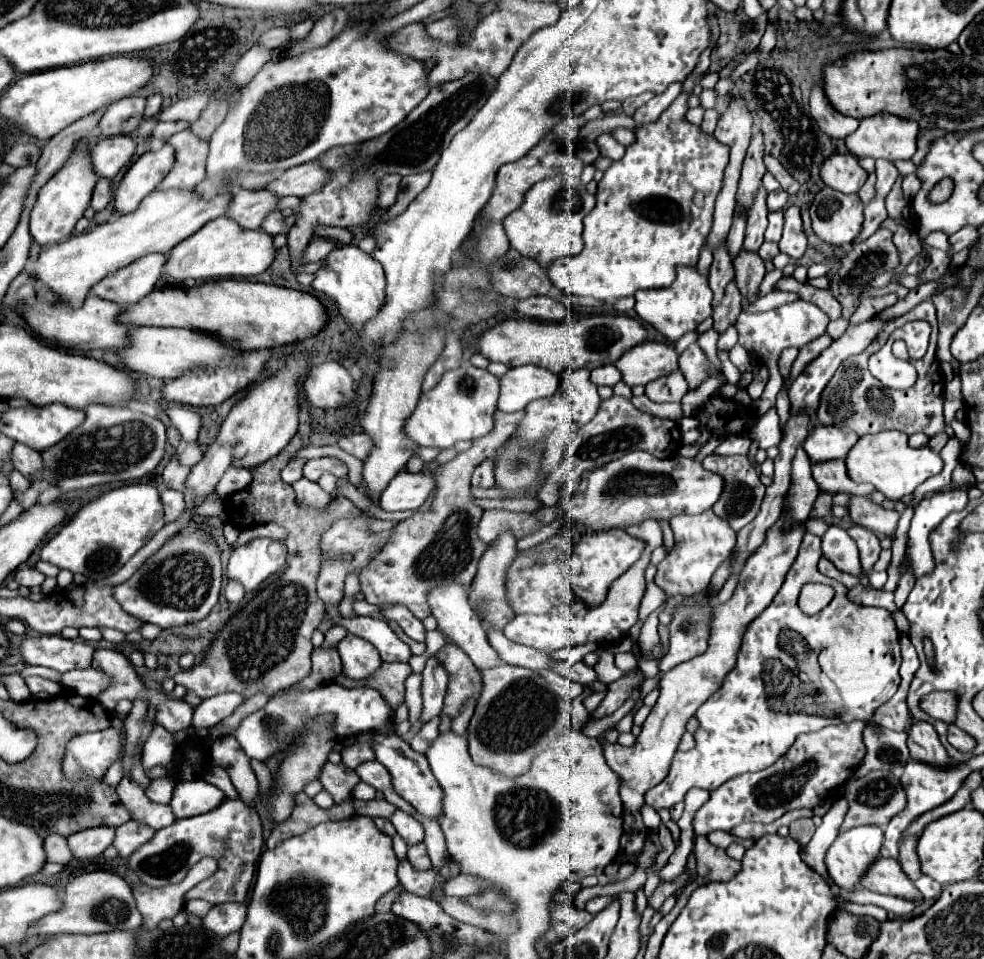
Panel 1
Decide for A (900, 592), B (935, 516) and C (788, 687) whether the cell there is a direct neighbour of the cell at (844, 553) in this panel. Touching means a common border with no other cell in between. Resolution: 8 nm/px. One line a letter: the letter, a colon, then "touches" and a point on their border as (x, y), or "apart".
A: apart
B: apart
C: touches (820, 547)

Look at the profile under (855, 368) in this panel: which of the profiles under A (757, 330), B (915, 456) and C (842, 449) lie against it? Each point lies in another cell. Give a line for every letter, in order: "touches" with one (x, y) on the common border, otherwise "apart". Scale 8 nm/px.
A: apart
B: touches (886, 430)
C: touches (841, 425)

